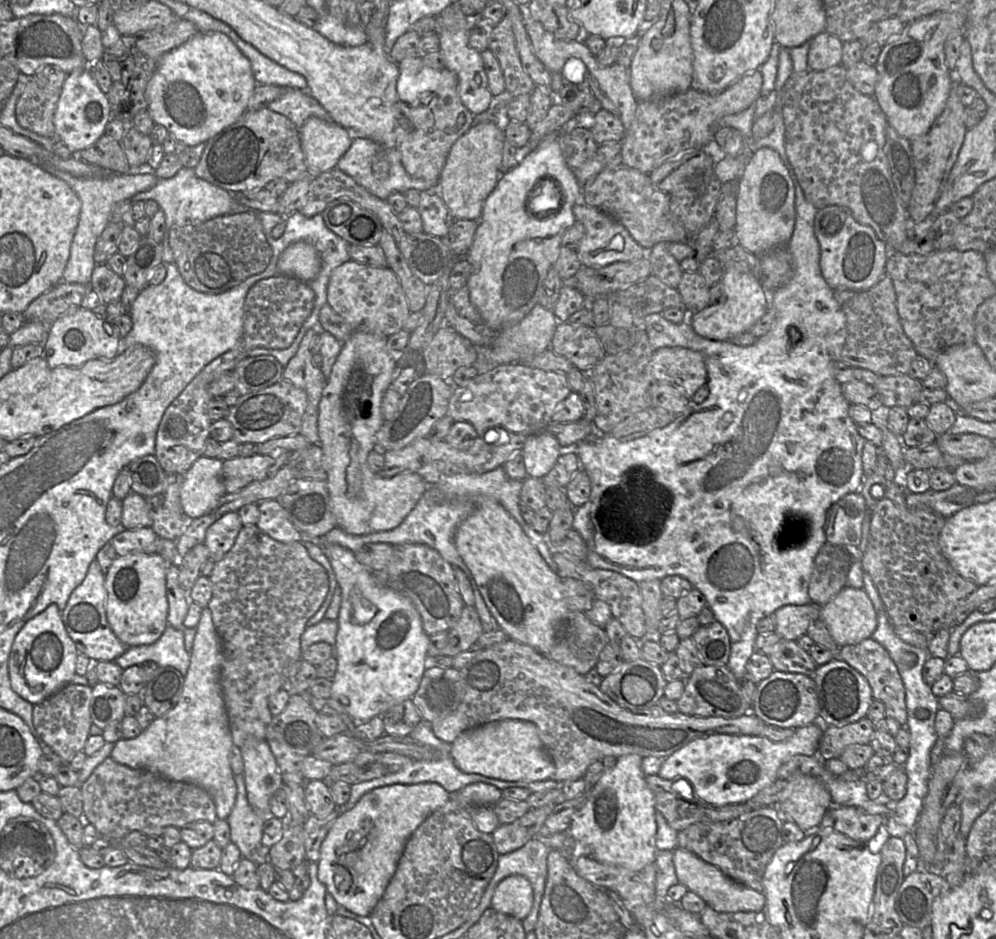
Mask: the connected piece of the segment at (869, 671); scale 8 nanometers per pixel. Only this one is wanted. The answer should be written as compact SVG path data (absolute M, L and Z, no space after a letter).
M868 638L858 644L845 645L840 648L838 658L848 663L867 679L872 689L873 699L884 703L887 717L896 720L901 726L907 723L905 687L896 664L881 644Z

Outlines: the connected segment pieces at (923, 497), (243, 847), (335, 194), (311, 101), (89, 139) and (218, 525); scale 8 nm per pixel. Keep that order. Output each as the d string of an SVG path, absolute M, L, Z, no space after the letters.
M956 483L946 491L935 492L933 490L929 490L922 494L907 492L906 503L911 508L927 507L941 515L944 515L944 517L948 519L963 509L977 505L975 503L965 504L953 502L953 496L961 495L962 493L967 492L968 489L971 488Z
M243 774L235 776L237 799L227 818L231 831L231 842L240 850L242 858L256 861L256 849L262 845L264 824L273 818L269 809L256 812L249 804Z
M336 167L330 171L321 173L311 180L304 203L298 211L306 217L313 217L321 214L330 202L339 198L347 198L375 213L380 219L383 228L393 236L395 243L399 247L399 243L406 233L402 228L398 215L392 210L387 201L370 193L366 188L356 183L353 178Z
M287 88L278 99L270 102L267 108L286 116L298 130L310 117L333 121L318 100L307 90L297 88Z
M86 68L67 74L54 113L54 127L56 136L72 154L77 155L103 136L110 119L111 110L107 94L101 91L92 74Z
M227 512L215 521L206 532L204 544L210 552L209 560L221 560L234 545L243 528L237 512Z

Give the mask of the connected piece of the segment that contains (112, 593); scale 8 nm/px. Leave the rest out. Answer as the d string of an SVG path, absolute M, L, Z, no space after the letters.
M136 552L118 557L105 572L107 620L117 638L128 647L153 644L168 626L166 573L171 565L158 553Z

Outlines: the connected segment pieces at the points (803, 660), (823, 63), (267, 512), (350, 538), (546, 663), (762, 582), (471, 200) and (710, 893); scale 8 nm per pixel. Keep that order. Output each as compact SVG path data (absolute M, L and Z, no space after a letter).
M780 639L769 654L774 670L800 673L813 677L818 665L809 652L802 649L795 640Z
M824 31L809 42L808 68L814 71L826 70L842 63L843 42Z
M278 500L260 502L259 520L256 526L265 534L282 543L302 541L301 533L290 522Z
M503 466L482 474L458 473L439 478L429 487L419 499L412 511L401 524L388 531L379 531L364 535L354 535L336 527L319 538L306 538L315 545L333 543L341 545L352 552L369 543L388 543L393 547L404 544L424 544L439 552L444 560L450 563L453 569L461 569L467 575L465 565L456 549L454 536L459 524L484 500L495 500L518 522L533 546L538 550L547 564L555 570L553 555L554 546L550 543L547 534L540 534L528 525L520 514L520 492L522 481L513 480L506 475Z
M508 638L504 642L494 644L490 647L483 648L479 652L476 652L476 656L470 660L462 669L459 670L462 681L462 699L457 709L448 715L447 717L434 721L431 723L432 731L440 740L452 744L454 740L464 731L469 729L505 719L517 719L532 722L537 726L540 740L543 744L544 750L554 764L555 771L550 778L553 781L557 781L560 784L567 780L576 780L584 778L588 767L595 761L607 756L619 758L628 754L637 754L643 757L668 757L688 742L699 737L706 737L714 734L728 734L728 735L752 735L760 736L761 727L764 722L757 718L752 713L748 712L737 718L722 718L722 717L697 717L682 714L681 712L668 713L664 711L658 705L654 705L649 709L641 710L638 713L633 713L627 709L620 707L615 701L613 701L608 695L603 693L599 686L589 682L585 675L579 674L573 668L562 665L556 661L553 661L543 655L541 652L537 652L535 649L528 645L521 644L515 640Z
M781 91L775 92L774 106L770 110L773 114L774 128L765 137L754 139L754 149L769 147L774 149L784 165L789 170L795 185L795 227L786 245L792 257L792 276L786 285L771 294L769 309L775 311L775 320L767 334L758 338L750 346L740 346L730 341L710 340L698 335L688 321L672 323L660 313L649 314L643 318L636 318L636 328L644 328L647 332L653 351L663 347L684 347L700 352L707 368L707 383L709 396L705 402L690 404L682 414L675 416L672 423L666 427L655 429L647 435L630 440L618 441L611 437L602 437L596 432L593 436L574 448L580 460L581 468L588 474L591 481L589 500L574 510L572 528L583 538L587 546L586 562L592 568L618 572L633 581L640 583L649 580L661 580L667 576L680 576L687 579L694 589L700 591L706 598L707 607L714 614L715 621L720 622L727 630L730 638L730 656L727 667L737 680L746 677L746 664L756 651L755 641L758 637L757 623L773 614L785 605L805 605L811 603L808 594L809 582L813 564L821 547L826 543L825 522L828 510L847 494L860 492L864 475L862 453L865 440L857 430L849 409L850 403L844 397L841 385L834 378L834 368L839 362L839 356L846 340L846 316L834 297L834 289L824 279L820 268L820 245L815 235L815 217L818 208L810 203L795 174L785 150L785 126L780 110Z
M484 121L474 123L452 145L436 191L455 220L477 221L480 218L483 203L501 176L499 167L504 141L501 124Z
M676 847L673 851L673 863L678 882L701 897L706 905L716 912L759 911L765 906L765 896L762 892L734 881L716 866L705 862L692 852Z

